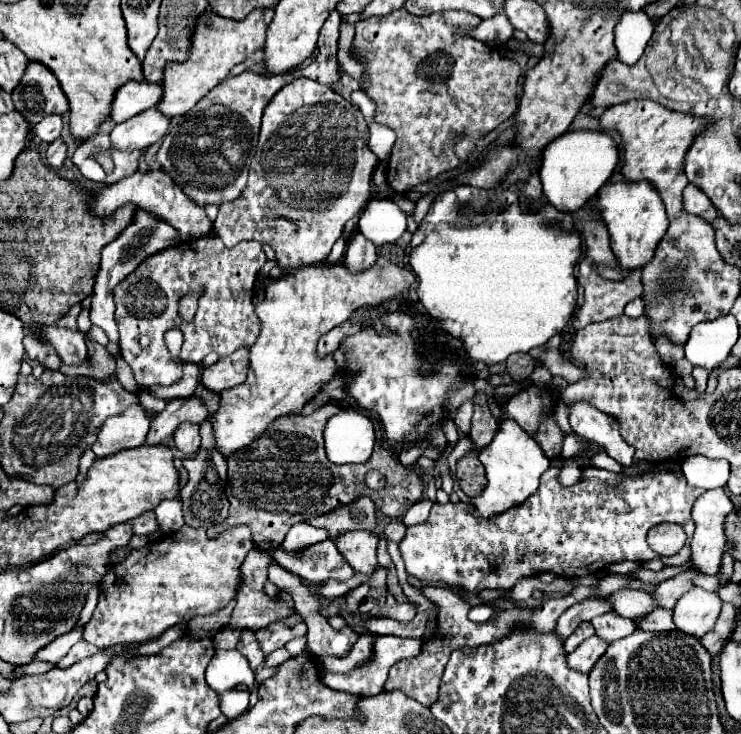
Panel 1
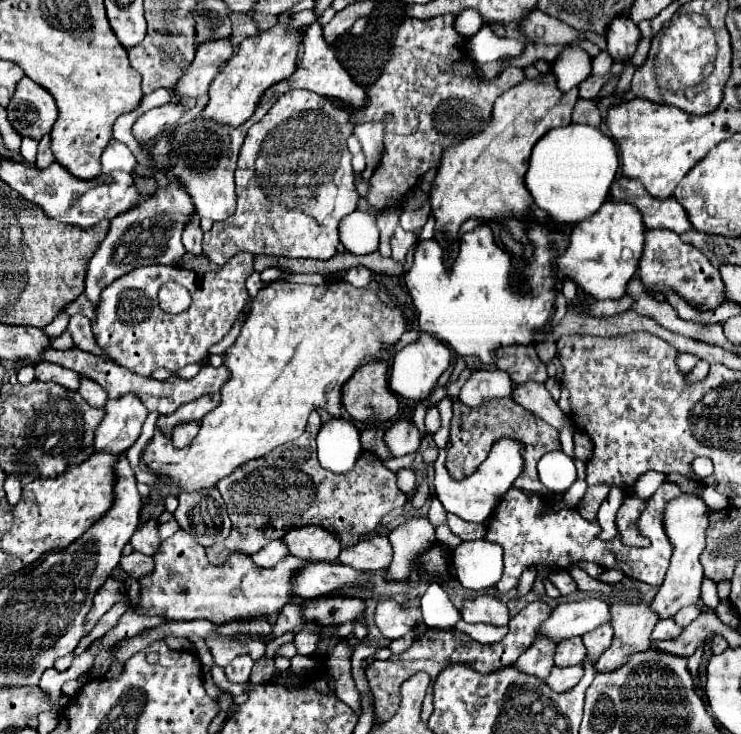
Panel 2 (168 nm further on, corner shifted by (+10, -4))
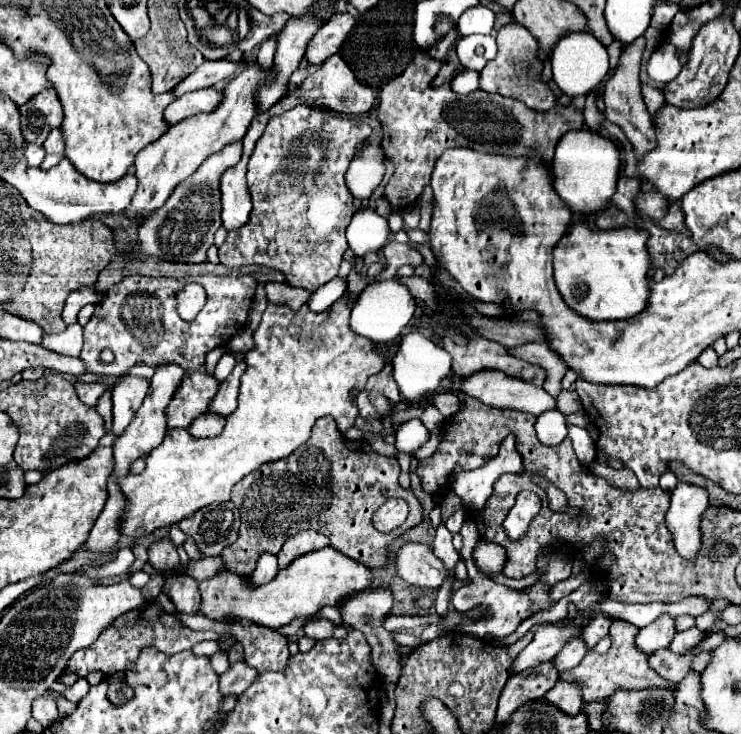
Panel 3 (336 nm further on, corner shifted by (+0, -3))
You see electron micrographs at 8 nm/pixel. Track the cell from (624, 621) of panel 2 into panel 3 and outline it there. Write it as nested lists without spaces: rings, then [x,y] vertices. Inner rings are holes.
[[[614,620],[610,626],[610,638],[612,638],[610,650],[606,654],[588,652],[584,656],[584,662],[580,662],[580,666],[560,672],[560,678],[582,684],[582,698],[586,702],[596,702],[600,698],[604,700],[616,688],[632,688],[634,690],[634,688],[666,688],[666,686],[670,686],[664,678],[660,678],[648,666],[648,656],[636,646],[636,632],[638,632],[638,628],[634,624],[624,622],[624,620]]]

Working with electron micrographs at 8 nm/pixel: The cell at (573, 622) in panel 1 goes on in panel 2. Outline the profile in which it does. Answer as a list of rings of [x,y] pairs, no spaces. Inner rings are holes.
[[[536,639],[528,647],[528,651],[524,651],[516,659],[514,667],[518,667],[518,671],[526,671],[528,675],[538,675],[538,679],[544,681],[548,677],[550,669],[554,667],[554,661],[552,661],[554,651],[556,651],[556,647],[554,647],[552,641],[548,641],[548,639]]]

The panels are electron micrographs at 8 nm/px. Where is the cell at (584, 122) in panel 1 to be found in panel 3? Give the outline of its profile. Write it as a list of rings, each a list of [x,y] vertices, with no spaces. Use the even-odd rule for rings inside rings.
[[[590,92],[588,96],[586,96],[586,108],[584,108],[584,122],[586,122],[586,126],[592,130],[596,130],[598,126],[602,126],[602,122],[606,120],[606,116],[596,108],[596,100],[598,100],[598,96],[596,96],[596,92]]]

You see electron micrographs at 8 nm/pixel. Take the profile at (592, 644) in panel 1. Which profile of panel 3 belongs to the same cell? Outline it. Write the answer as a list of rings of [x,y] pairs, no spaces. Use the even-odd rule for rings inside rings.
[[[558,680],[558,684],[554,688],[550,688],[544,698],[548,698],[548,702],[554,702],[556,706],[560,706],[560,710],[564,710],[566,714],[580,712],[582,704],[584,704],[580,686],[576,682],[566,682],[566,680]]]

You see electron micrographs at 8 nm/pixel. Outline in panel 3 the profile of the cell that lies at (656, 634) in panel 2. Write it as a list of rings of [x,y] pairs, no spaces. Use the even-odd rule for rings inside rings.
[[[696,626],[694,628],[688,628],[684,632],[676,632],[672,642],[670,642],[670,650],[676,652],[676,654],[684,654],[688,650],[692,650],[694,646],[698,646],[704,638],[704,632],[698,630]]]

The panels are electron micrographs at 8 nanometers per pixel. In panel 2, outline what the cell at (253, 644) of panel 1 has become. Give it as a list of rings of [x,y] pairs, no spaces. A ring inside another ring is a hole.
[[[242,655],[242,657],[236,657],[224,671],[226,671],[226,677],[228,681],[232,683],[246,683],[248,677],[250,677],[250,671],[252,671],[252,657],[248,655]]]

